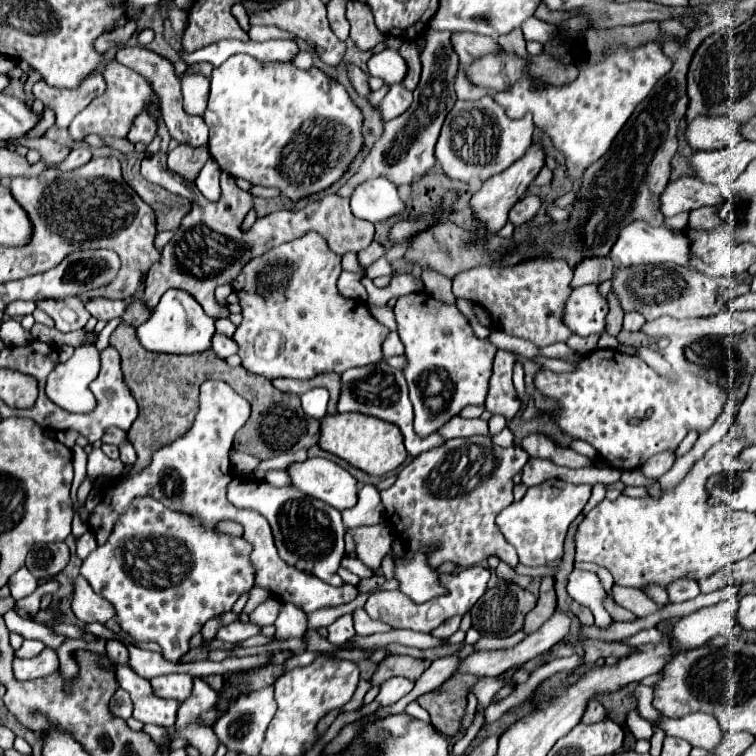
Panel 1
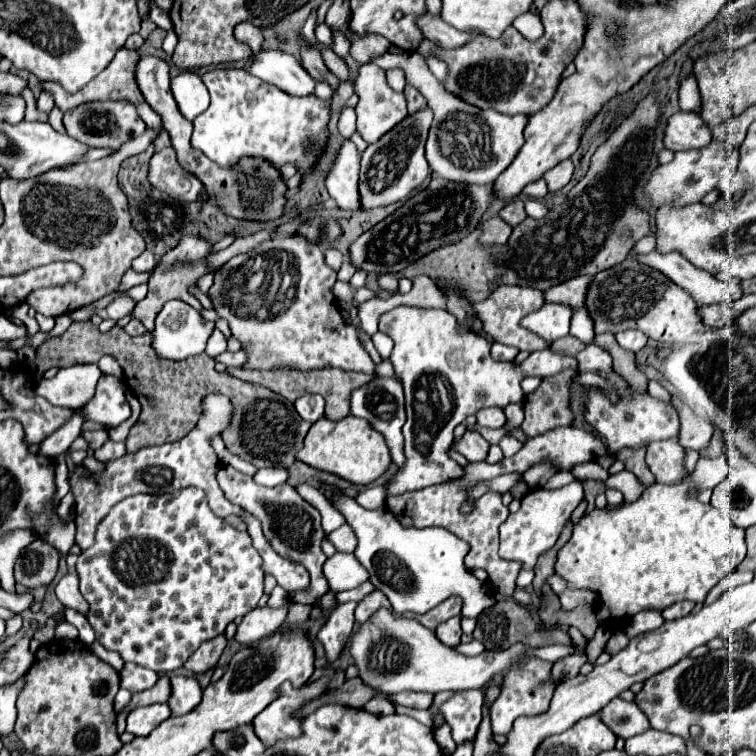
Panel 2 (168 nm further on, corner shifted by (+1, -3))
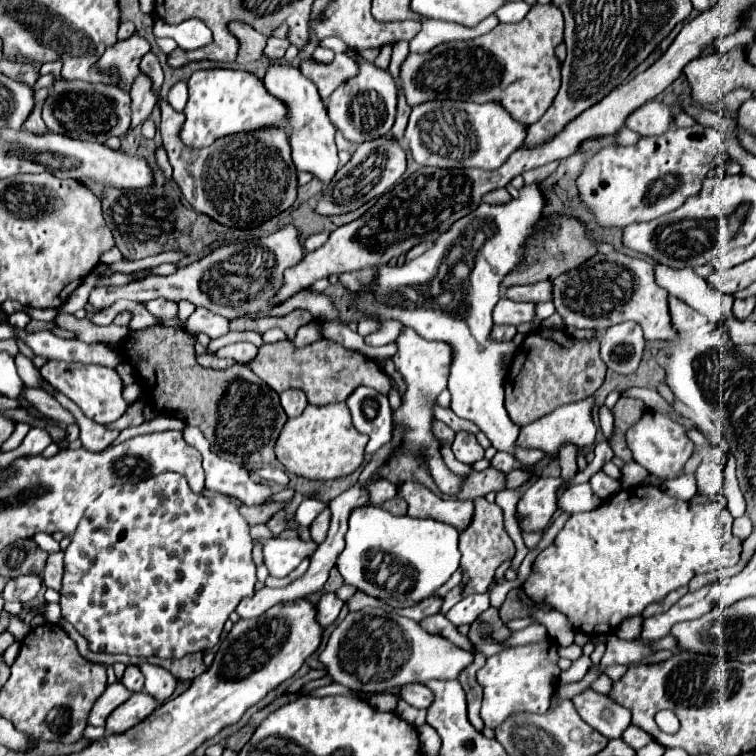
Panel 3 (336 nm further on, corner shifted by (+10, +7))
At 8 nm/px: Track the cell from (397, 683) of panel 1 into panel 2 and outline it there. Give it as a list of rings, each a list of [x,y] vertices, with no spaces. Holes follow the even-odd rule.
[[[401,692],[401,694],[393,694],[389,696],[391,702],[401,704],[401,706],[409,706],[409,708],[431,708],[433,704],[433,694],[429,692]]]

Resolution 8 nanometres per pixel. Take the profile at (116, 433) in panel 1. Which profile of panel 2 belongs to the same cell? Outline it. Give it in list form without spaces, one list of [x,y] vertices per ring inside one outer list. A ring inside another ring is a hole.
[[[83,430],[81,436],[89,442],[89,446],[91,446],[93,450],[95,450],[95,448],[101,448],[101,444],[103,444],[105,440],[109,440],[109,436],[107,436],[105,430]]]

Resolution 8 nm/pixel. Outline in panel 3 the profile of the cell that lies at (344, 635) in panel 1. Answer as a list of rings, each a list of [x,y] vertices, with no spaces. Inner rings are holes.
[[[324,594],[324,596],[320,598],[318,606],[316,606],[316,610],[318,610],[318,612],[316,612],[316,620],[318,620],[318,624],[320,624],[322,628],[330,626],[330,624],[338,618],[342,606],[344,606],[344,602],[342,602],[336,594]]]

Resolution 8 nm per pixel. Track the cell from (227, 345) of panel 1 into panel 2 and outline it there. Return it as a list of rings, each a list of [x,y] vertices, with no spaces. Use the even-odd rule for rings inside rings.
[[[225,352],[217,358],[219,362],[223,362],[225,366],[243,366],[247,362],[247,354],[245,352]]]

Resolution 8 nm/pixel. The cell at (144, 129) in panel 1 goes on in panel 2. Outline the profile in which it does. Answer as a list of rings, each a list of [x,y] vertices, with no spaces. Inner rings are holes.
[[[101,100],[91,104],[81,104],[79,108],[73,108],[71,112],[65,112],[65,130],[71,138],[87,144],[89,148],[111,148],[117,150],[121,144],[125,144],[131,138],[137,138],[145,132],[145,124],[137,114],[135,104],[127,100]]]

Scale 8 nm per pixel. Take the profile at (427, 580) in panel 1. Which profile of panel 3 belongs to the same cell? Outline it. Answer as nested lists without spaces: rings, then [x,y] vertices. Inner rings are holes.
[[[358,506],[350,512],[346,548],[336,562],[344,582],[354,584],[358,590],[376,596],[392,598],[398,602],[420,602],[432,596],[440,586],[444,586],[450,576],[460,566],[460,548],[458,548],[458,530],[450,524],[438,520],[420,520],[410,516],[392,516],[390,512],[376,506]]]

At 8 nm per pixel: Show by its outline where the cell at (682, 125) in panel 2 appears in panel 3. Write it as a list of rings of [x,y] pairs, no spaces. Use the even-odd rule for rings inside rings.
[[[650,100],[638,110],[634,110],[634,114],[630,114],[626,126],[642,136],[662,136],[672,128],[672,120],[674,112],[668,104]]]

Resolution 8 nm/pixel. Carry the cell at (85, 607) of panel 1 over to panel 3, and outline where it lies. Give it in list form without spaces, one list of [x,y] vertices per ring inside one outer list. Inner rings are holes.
[[[64,552],[50,554],[46,560],[44,574],[42,574],[44,584],[52,590],[60,590],[62,588],[62,574],[64,574]]]

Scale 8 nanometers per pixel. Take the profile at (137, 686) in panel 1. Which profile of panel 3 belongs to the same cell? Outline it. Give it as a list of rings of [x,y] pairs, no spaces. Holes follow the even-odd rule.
[[[138,692],[132,694],[122,706],[118,706],[110,718],[106,720],[106,730],[110,734],[118,734],[118,732],[126,732],[128,728],[136,726],[138,722],[142,722],[146,716],[150,716],[154,710],[158,708],[158,702],[154,698],[150,698],[150,694],[146,692]]]

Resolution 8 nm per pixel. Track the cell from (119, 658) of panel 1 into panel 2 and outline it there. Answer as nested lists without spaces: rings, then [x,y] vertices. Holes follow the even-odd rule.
[[[125,664],[125,668],[121,670],[121,686],[127,688],[129,692],[141,692],[151,688],[155,682],[159,680],[159,674],[155,670],[143,668],[139,664]]]

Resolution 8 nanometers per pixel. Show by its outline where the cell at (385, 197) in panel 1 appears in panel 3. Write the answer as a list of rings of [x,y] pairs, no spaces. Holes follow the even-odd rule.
[[[270,62],[266,76],[264,76],[264,86],[270,94],[280,98],[282,102],[288,104],[288,118],[286,126],[292,128],[290,132],[290,146],[292,146],[292,162],[298,172],[310,172],[312,176],[320,178],[324,184],[330,184],[334,174],[338,172],[340,158],[338,158],[338,148],[334,142],[334,124],[330,122],[326,108],[320,100],[318,88],[314,82],[310,82],[302,72],[290,64],[278,64]]]

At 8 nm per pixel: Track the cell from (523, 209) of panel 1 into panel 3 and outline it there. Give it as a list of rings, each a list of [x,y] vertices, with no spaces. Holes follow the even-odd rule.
[[[506,188],[492,190],[492,192],[488,192],[488,194],[482,198],[482,202],[488,202],[488,204],[504,204],[504,202],[508,202],[508,200],[512,200],[512,196],[508,194]]]

